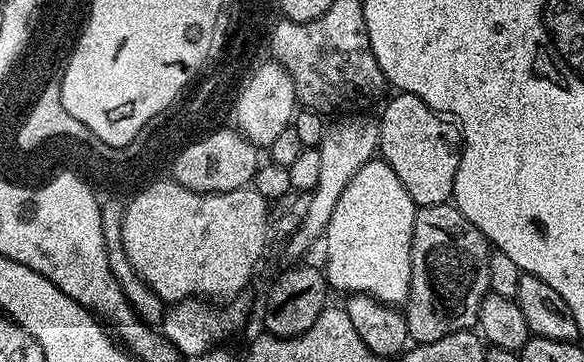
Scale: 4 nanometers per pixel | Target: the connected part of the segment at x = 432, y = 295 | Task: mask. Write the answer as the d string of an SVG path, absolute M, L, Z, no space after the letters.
M441 202L435 206L420 206L414 211L412 228L412 276L410 295L404 303L408 332L415 343L440 340L452 332L470 330L478 325L480 304L490 293L490 255L492 247L481 230L467 220L458 207Z

